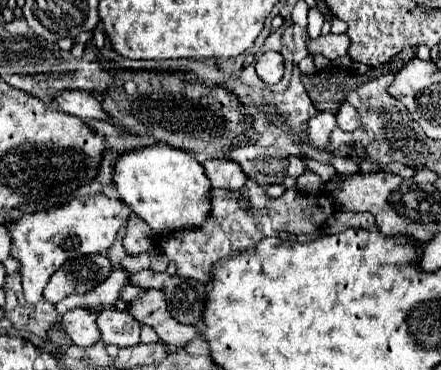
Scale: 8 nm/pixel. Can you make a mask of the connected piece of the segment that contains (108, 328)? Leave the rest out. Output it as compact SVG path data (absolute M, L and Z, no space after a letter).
M103 309L97 315L97 327L101 331L101 341L105 345L133 347L139 343L141 325L127 311Z

